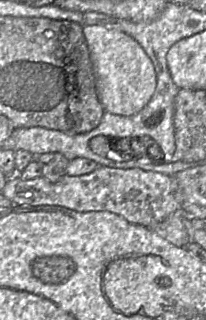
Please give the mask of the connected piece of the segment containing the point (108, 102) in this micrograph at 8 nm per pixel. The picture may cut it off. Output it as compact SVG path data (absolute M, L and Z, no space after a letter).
M100 25L83 27L95 73L96 90L106 112L121 116L137 113L152 97L157 76L151 60L130 35Z

